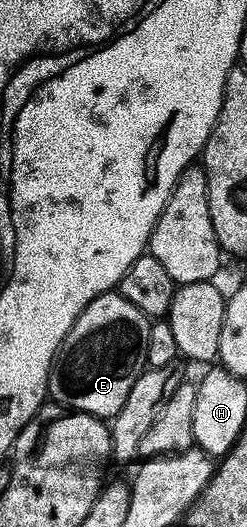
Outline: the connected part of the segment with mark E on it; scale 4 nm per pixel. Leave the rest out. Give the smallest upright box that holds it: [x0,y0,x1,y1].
[48,291,153,419]

